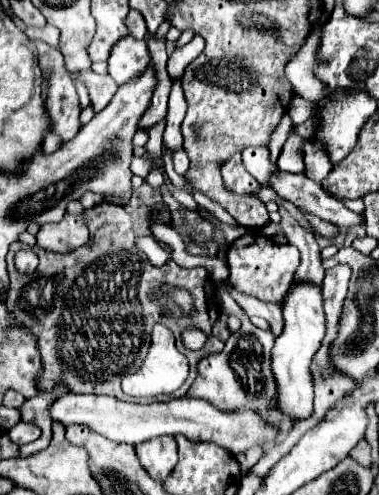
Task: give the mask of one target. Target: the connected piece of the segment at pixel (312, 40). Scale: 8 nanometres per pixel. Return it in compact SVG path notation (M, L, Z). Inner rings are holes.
M323 22L317 24L317 28L313 28L309 40L305 42L305 48L301 48L301 52L287 64L285 68L285 76L289 78L289 82L293 84L297 96L313 102L313 104L323 104L327 100L327 94L323 92L325 86L317 74L315 74L315 66L319 64L319 42L321 42L321 32L323 32Z

